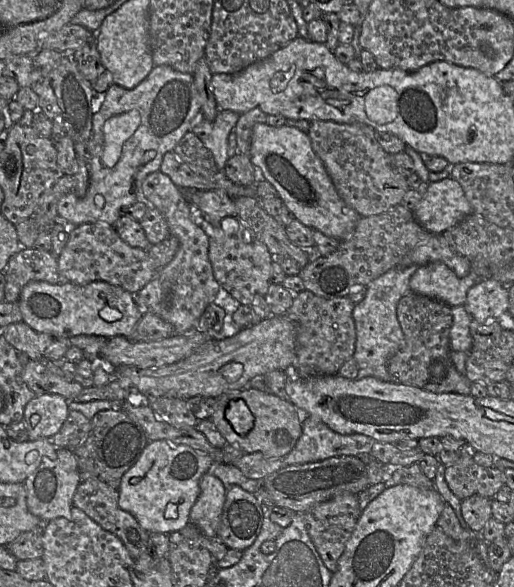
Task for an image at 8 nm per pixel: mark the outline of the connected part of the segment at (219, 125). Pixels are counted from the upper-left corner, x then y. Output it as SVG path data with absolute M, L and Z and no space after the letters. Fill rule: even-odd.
M220 109L214 121L204 119L190 129L212 153L219 171L223 171L231 156L239 153L234 132L239 115L231 110Z

